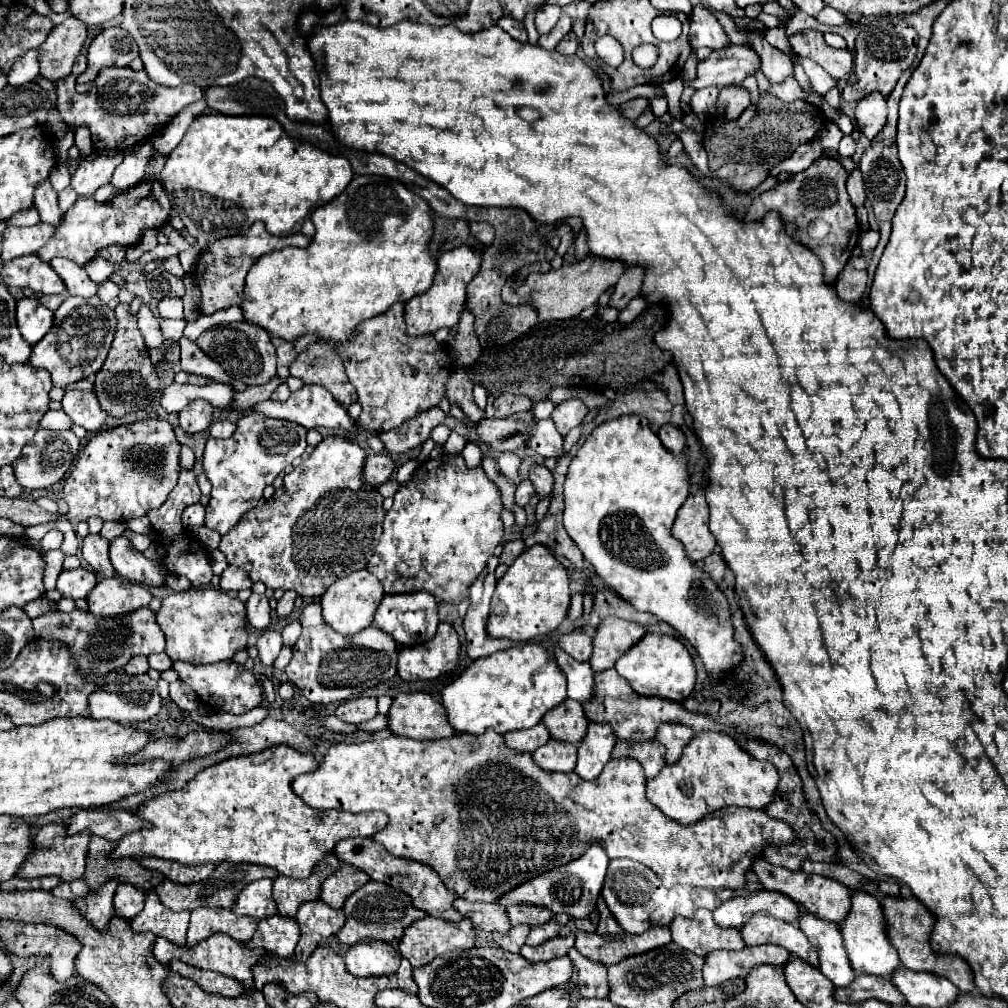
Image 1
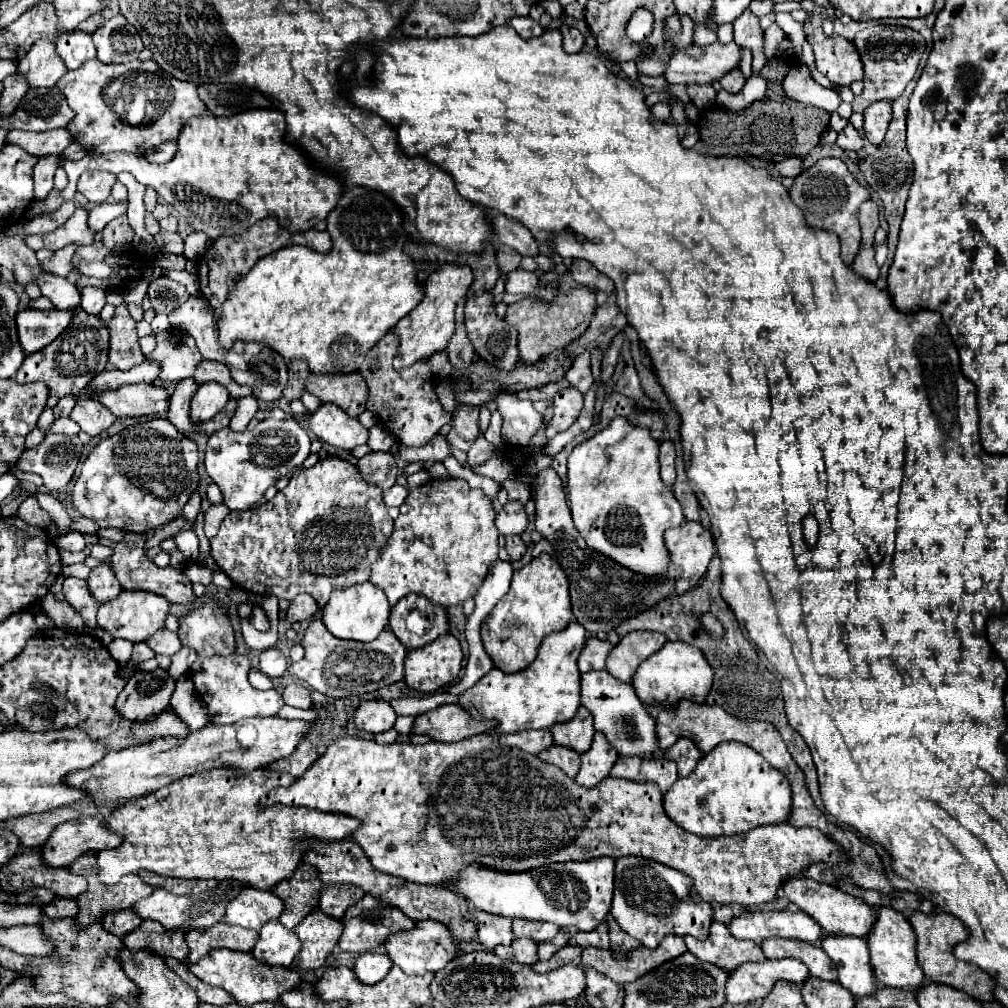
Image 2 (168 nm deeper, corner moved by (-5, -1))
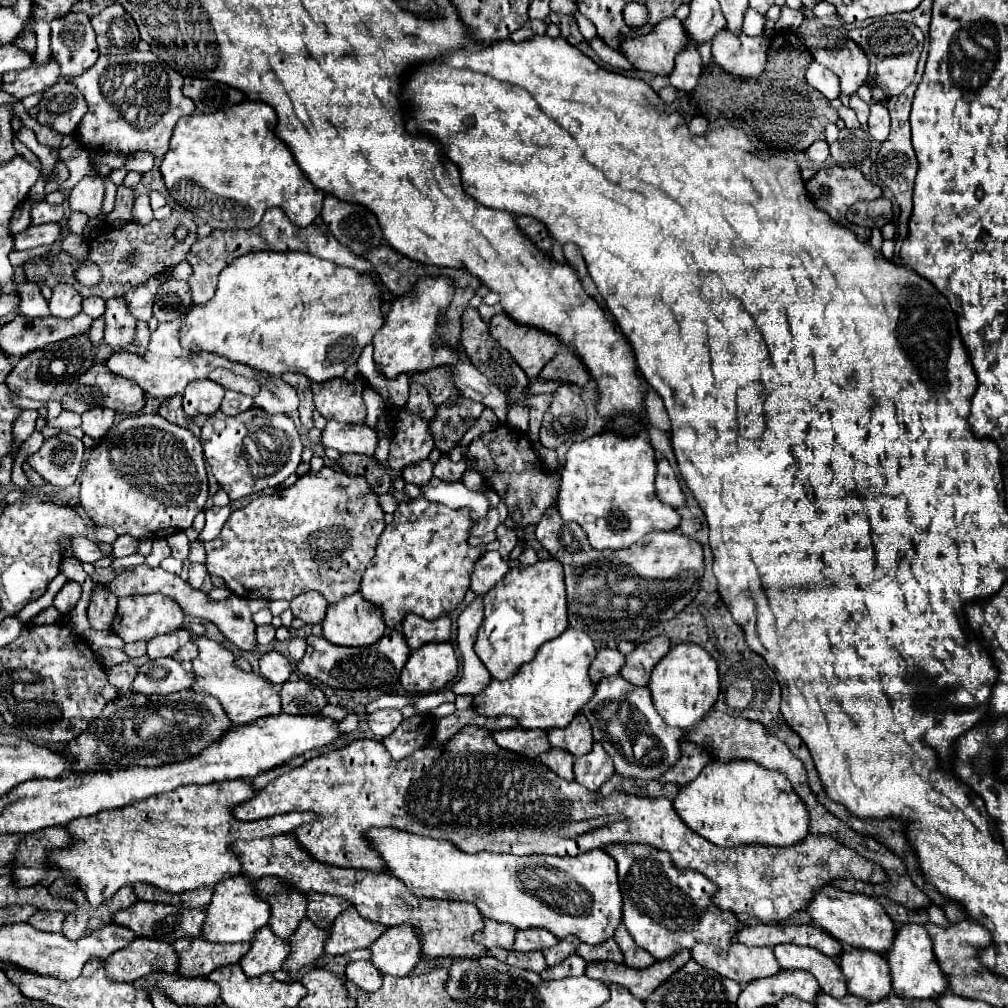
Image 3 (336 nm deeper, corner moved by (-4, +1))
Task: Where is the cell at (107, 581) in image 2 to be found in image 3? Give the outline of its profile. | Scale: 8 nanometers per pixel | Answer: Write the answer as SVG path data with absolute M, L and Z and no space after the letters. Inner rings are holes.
M105 588L95 590L91 604L89 604L89 622L95 630L107 630L113 624L117 612L117 598L109 594Z

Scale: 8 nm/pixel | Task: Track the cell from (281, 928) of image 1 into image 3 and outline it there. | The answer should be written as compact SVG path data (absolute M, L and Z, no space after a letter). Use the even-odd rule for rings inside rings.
M269 926L257 930L257 934L253 936L253 940L249 940L249 944L251 948L241 958L239 964L241 964L241 970L251 978L279 970L289 954L287 942L277 938L269 930Z

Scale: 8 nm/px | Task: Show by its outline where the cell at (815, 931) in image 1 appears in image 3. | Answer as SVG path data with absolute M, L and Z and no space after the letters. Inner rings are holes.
M847 950L839 958L847 990L867 1002L879 1002L891 994L891 970L885 956L871 950Z

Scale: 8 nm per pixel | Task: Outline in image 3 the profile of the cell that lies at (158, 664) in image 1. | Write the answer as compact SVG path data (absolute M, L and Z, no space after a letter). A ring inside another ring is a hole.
M191 640L189 644L185 644L173 658L177 658L177 662L183 662L183 660L195 660L197 658L197 654L199 654L199 650L197 650L197 644Z

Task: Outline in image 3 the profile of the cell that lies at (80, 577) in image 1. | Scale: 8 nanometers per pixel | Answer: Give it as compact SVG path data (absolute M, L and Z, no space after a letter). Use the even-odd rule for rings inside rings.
M71 580L71 582L67 582L67 584L63 586L63 590L57 594L53 606L55 606L61 614L67 614L69 610L75 608L75 604L79 602L79 598L81 598L81 584Z

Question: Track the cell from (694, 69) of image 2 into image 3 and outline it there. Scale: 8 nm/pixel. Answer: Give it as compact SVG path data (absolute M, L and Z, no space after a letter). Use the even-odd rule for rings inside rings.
M665 18L653 26L649 34L619 38L619 52L639 70L669 76L673 70L673 60L685 50L687 38L677 18Z

